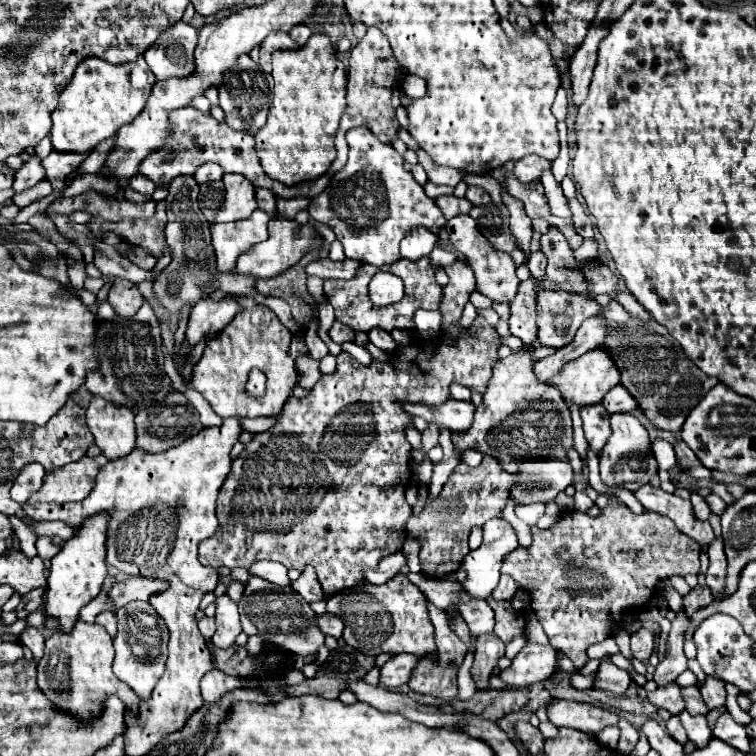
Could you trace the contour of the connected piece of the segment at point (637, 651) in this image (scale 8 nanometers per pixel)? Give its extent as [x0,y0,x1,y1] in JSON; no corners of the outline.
[632,628,654,662]

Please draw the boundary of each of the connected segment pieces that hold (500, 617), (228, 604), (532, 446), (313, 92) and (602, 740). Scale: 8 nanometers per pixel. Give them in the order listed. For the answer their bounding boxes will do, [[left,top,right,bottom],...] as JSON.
[[486,596,526,644],[210,596,242,648],[452,350,572,462],[254,34,346,186],[596,726,620,750]]

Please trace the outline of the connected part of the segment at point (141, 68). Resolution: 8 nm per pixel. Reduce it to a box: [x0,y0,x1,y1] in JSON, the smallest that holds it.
[52,55,156,152]

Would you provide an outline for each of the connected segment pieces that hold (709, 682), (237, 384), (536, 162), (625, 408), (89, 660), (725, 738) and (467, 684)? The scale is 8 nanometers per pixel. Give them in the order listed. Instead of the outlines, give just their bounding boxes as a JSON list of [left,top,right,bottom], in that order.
[[700,676,726,712],[190,304,298,418],[512,156,552,184],[602,386,638,414],[38,620,140,722],[714,712,748,754],[456,652,476,701]]

